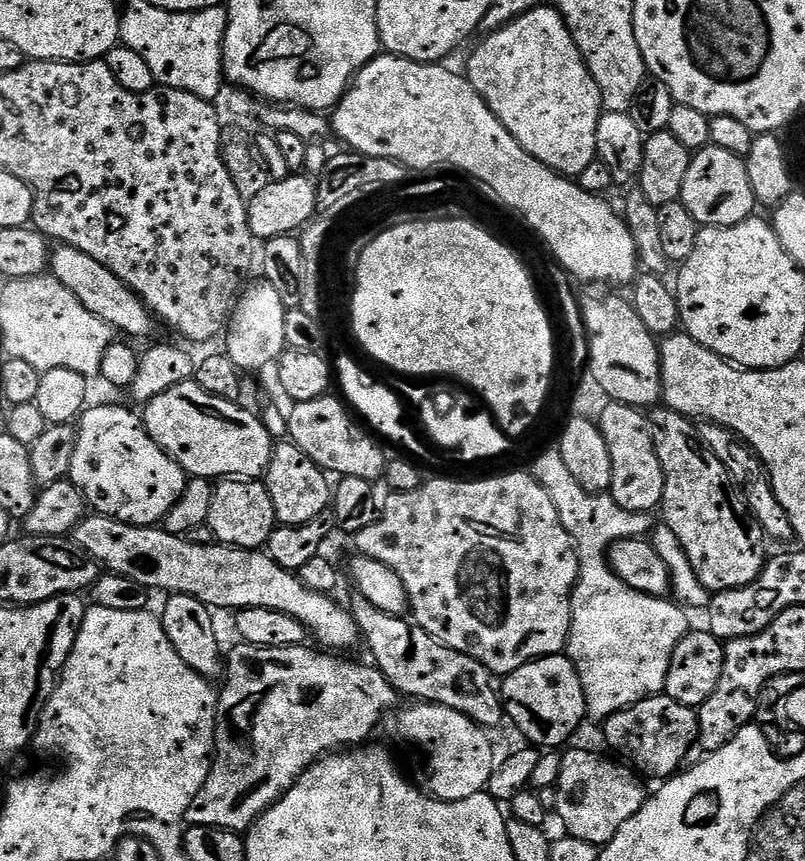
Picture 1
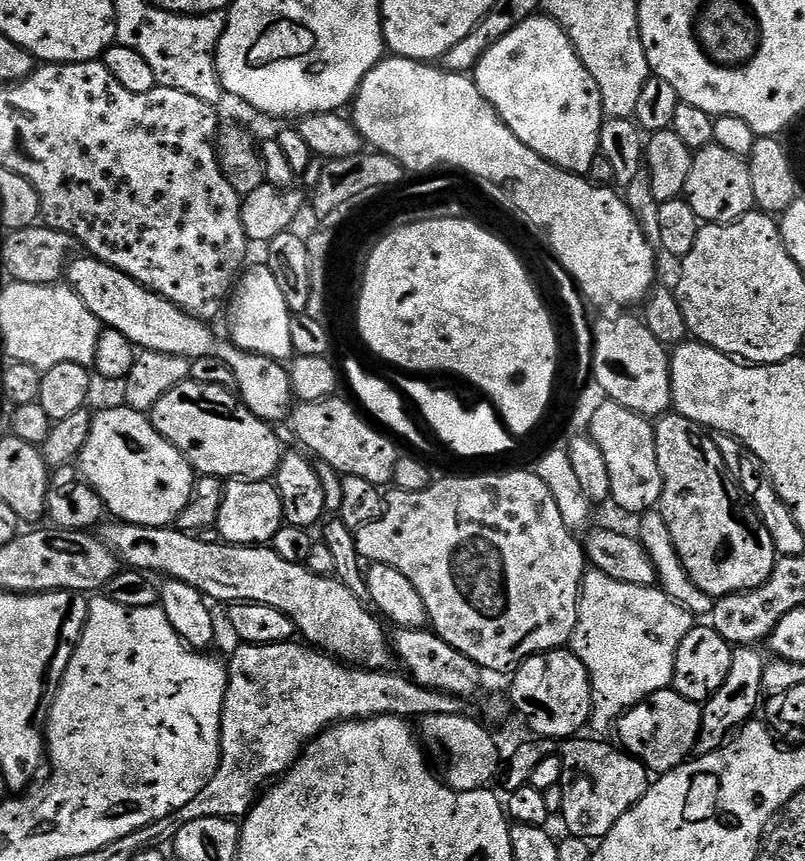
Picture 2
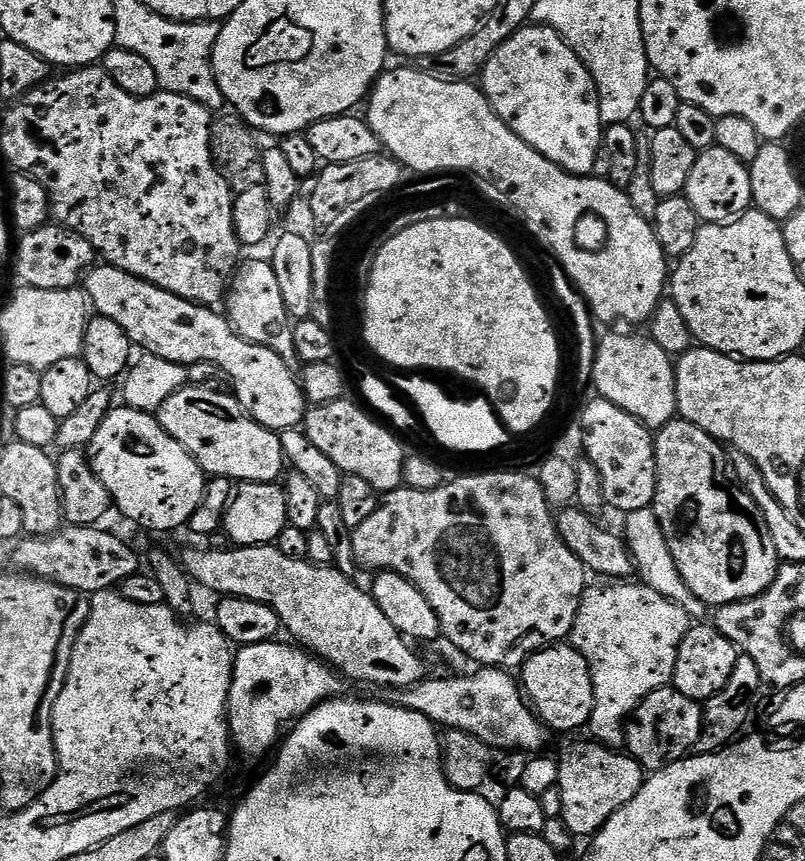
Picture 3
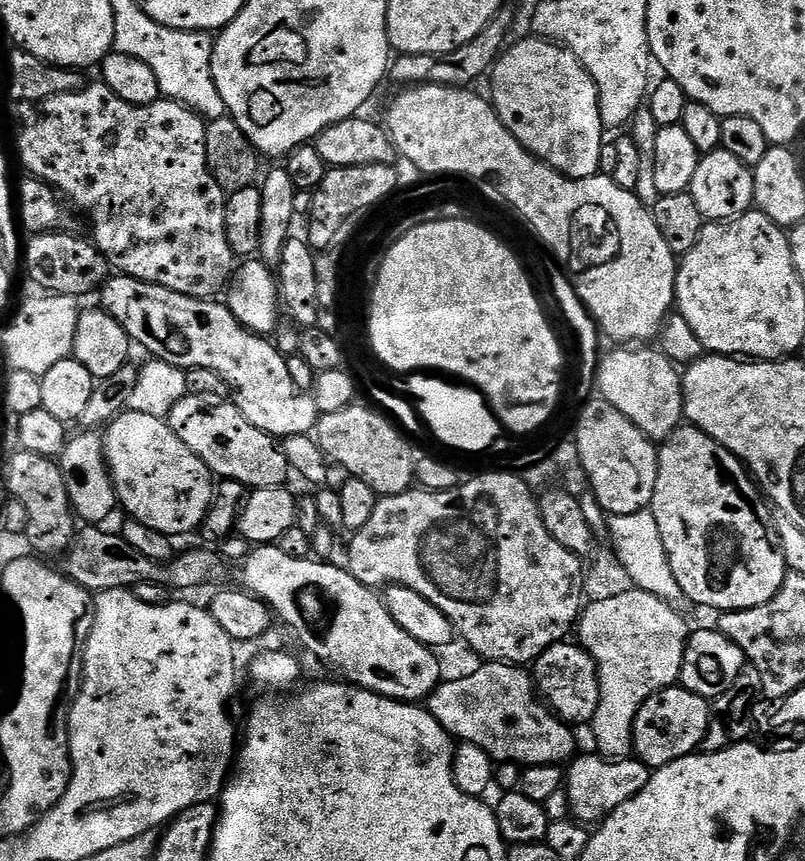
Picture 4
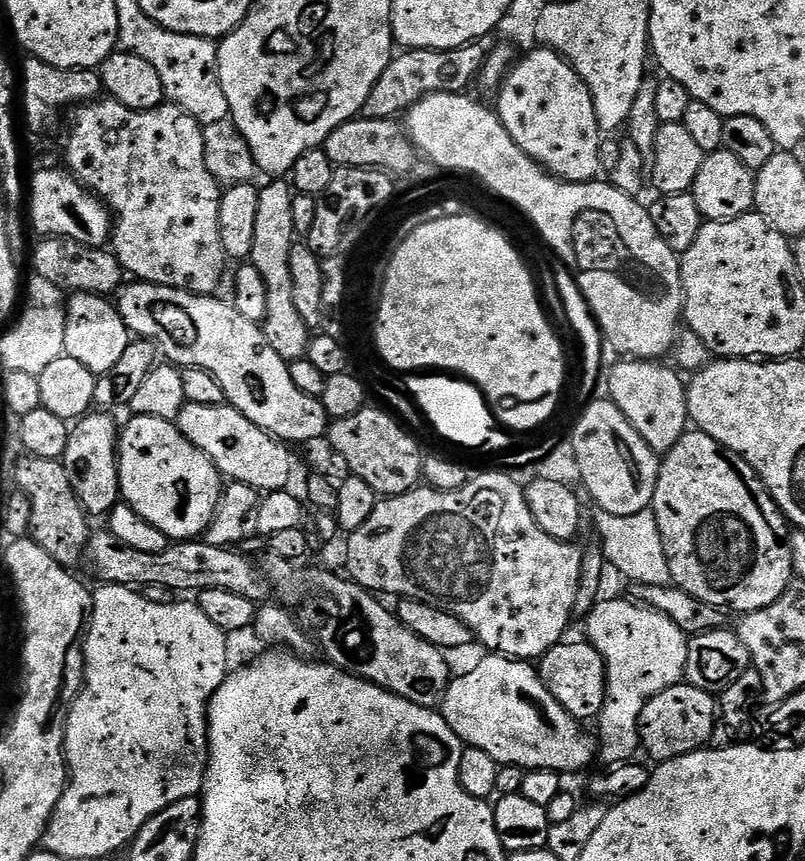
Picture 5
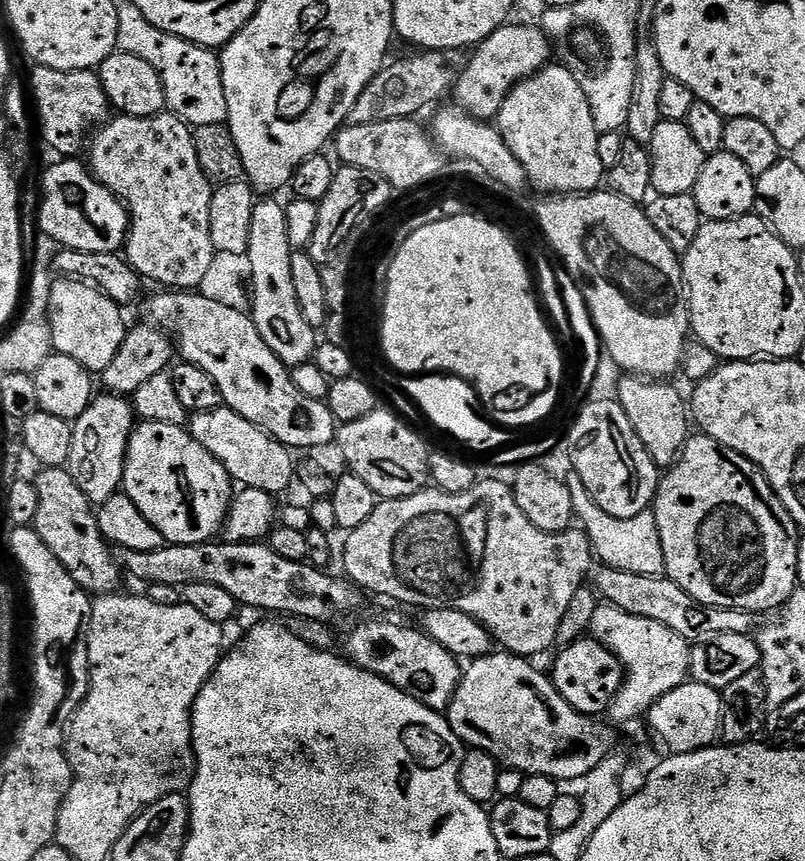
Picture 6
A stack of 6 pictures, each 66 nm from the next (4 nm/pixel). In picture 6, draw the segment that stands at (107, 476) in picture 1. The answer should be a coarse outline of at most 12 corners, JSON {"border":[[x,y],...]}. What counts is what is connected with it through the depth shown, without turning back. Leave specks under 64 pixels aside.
{"border":[[187,427],[132,429],[122,492],[168,544],[221,535],[234,481]]}

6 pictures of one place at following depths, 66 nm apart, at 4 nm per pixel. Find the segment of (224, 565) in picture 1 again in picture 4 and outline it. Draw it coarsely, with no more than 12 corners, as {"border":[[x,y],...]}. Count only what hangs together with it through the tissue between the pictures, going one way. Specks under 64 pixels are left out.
{"border":[[256,546],[239,583],[343,679],[424,702],[441,684],[347,567]]}

